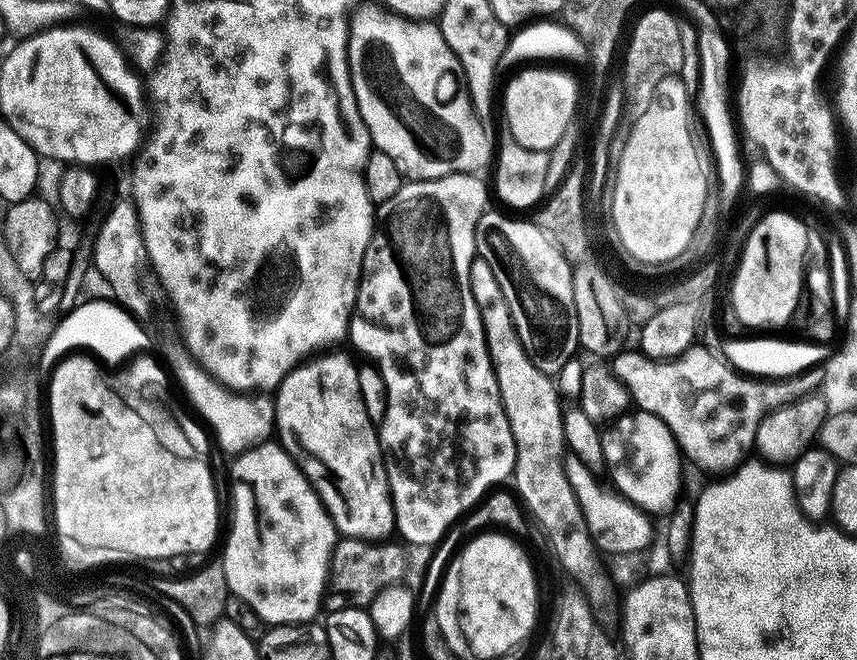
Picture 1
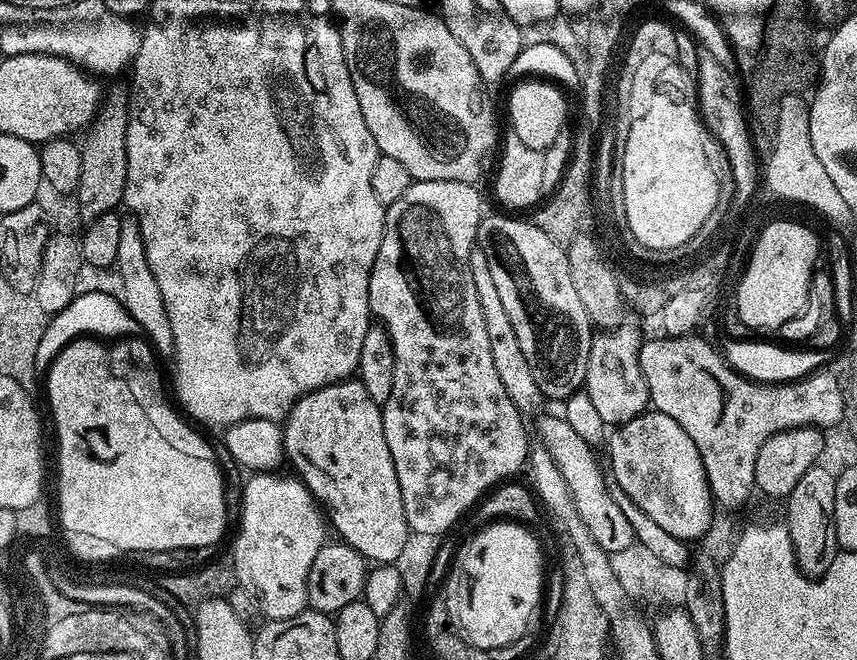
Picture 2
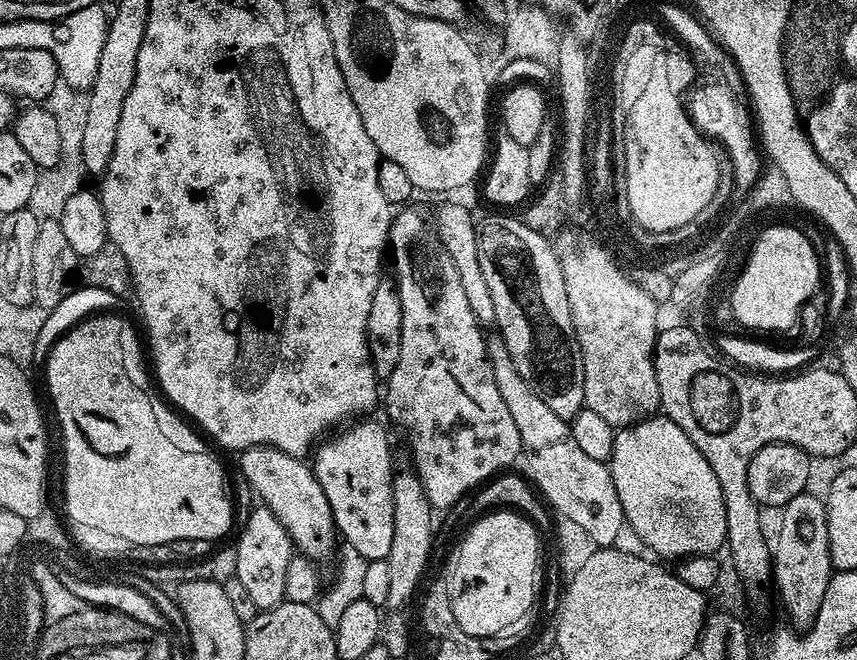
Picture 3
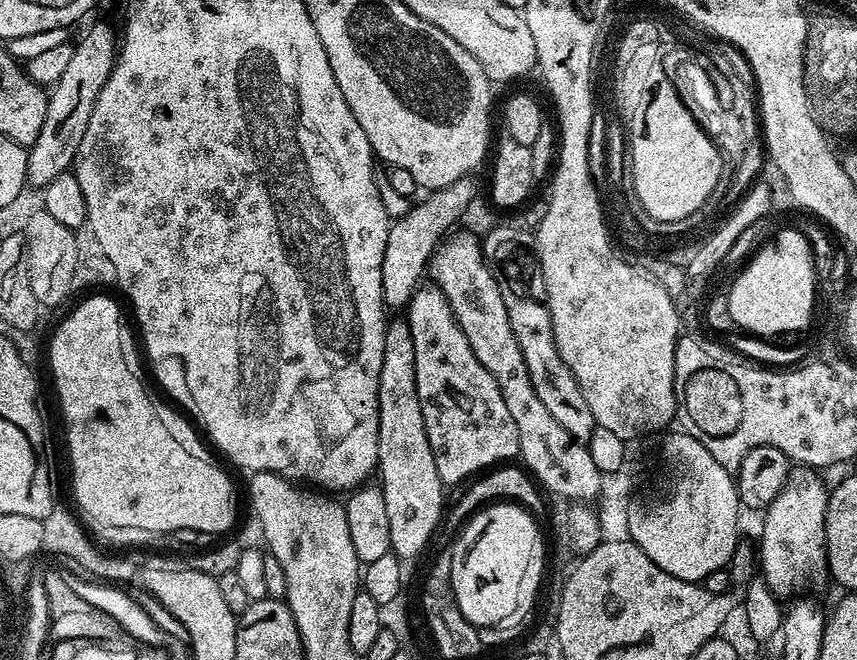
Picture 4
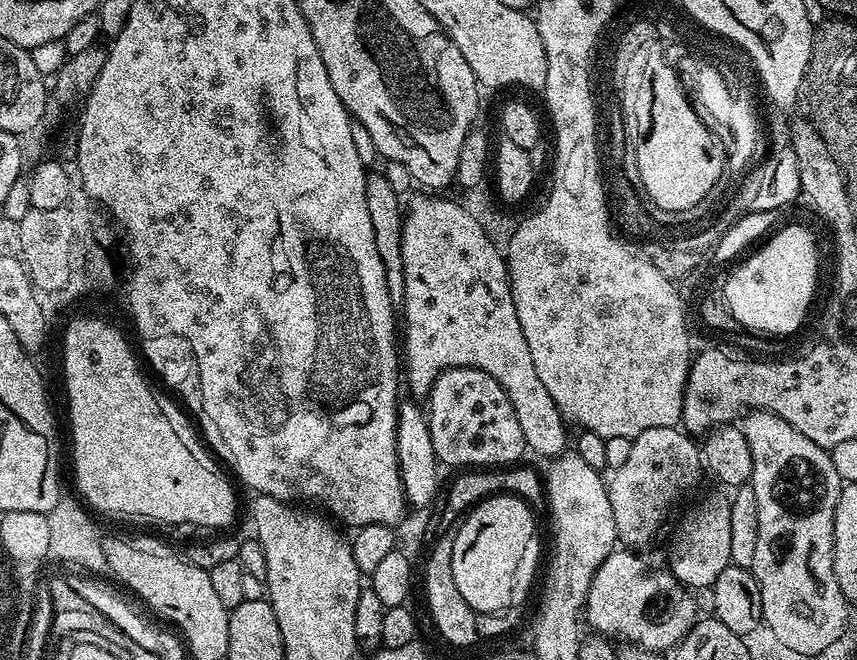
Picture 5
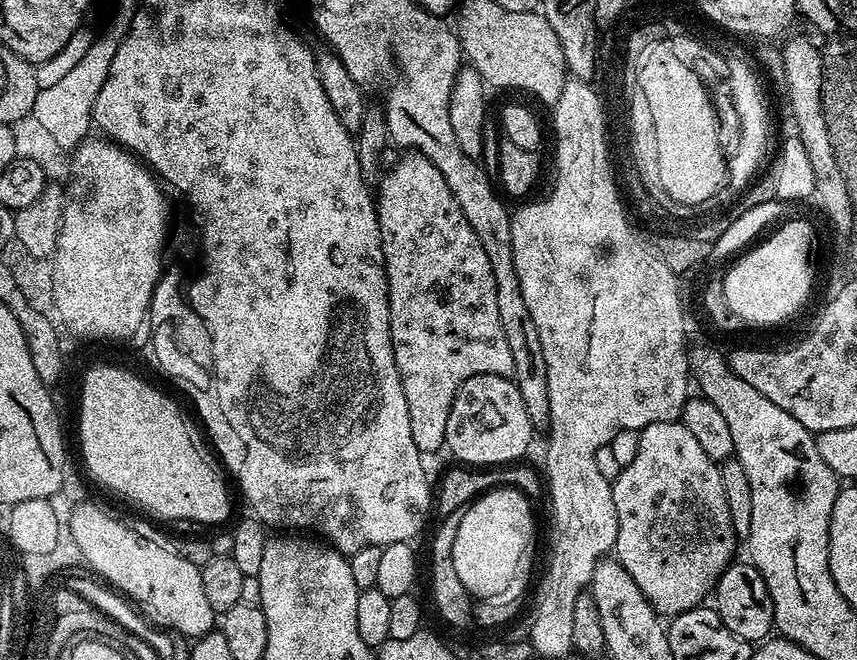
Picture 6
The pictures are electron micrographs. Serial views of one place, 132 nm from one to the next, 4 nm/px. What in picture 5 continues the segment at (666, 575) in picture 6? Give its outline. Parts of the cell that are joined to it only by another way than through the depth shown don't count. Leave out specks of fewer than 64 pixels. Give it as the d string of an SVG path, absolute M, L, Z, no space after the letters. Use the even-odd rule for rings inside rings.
M675 428L642 430L633 436L630 454L623 466L618 466L607 481L610 510L614 510L616 535L625 545L644 550L664 524L668 507L683 492L688 492L702 476L702 448L689 433Z

